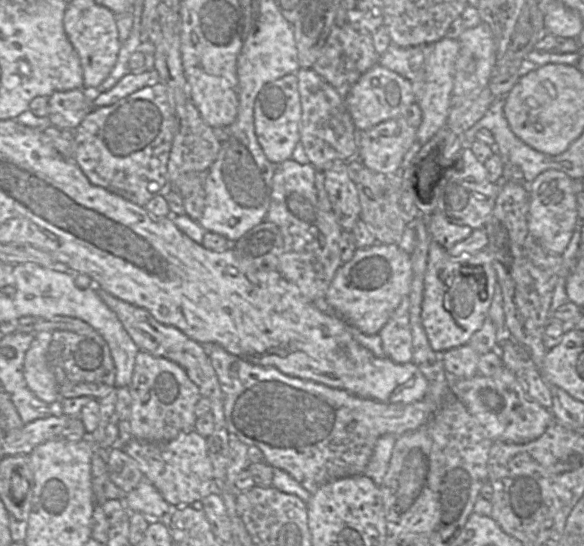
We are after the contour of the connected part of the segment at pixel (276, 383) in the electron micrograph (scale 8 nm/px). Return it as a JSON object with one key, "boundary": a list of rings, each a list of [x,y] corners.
{"boundary":[[[201,344],[211,360],[224,399],[227,429],[246,445],[259,447],[265,461],[293,476],[311,494],[324,484],[348,476],[360,475],[367,466],[376,441],[384,434],[399,436],[426,424],[435,412],[432,402],[386,404],[364,399],[346,390],[284,374],[273,366],[249,363],[228,353],[218,344]]]}

